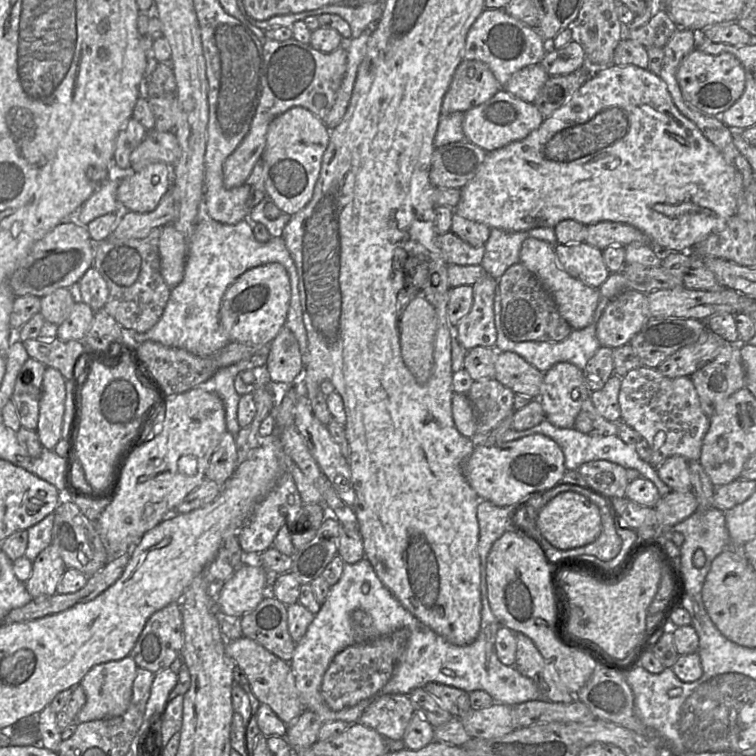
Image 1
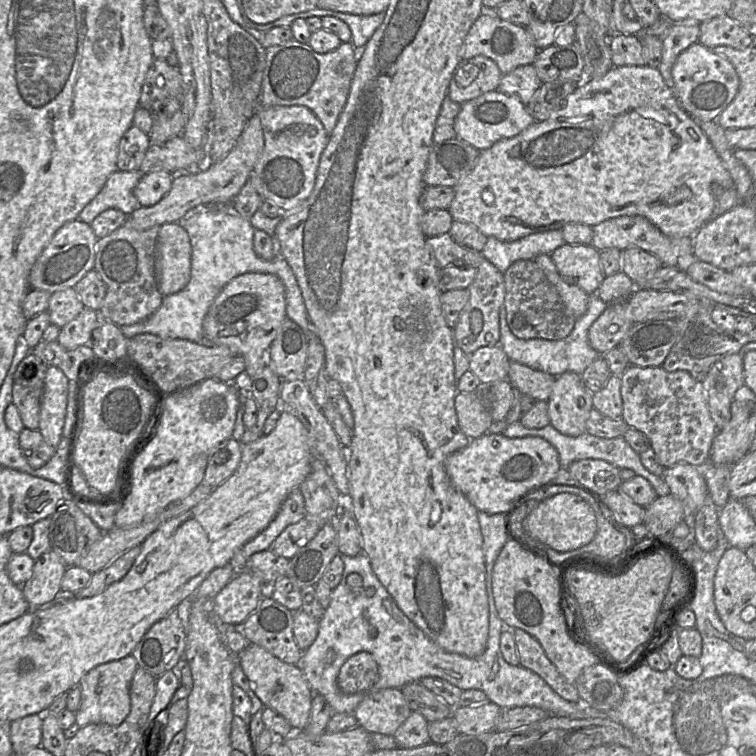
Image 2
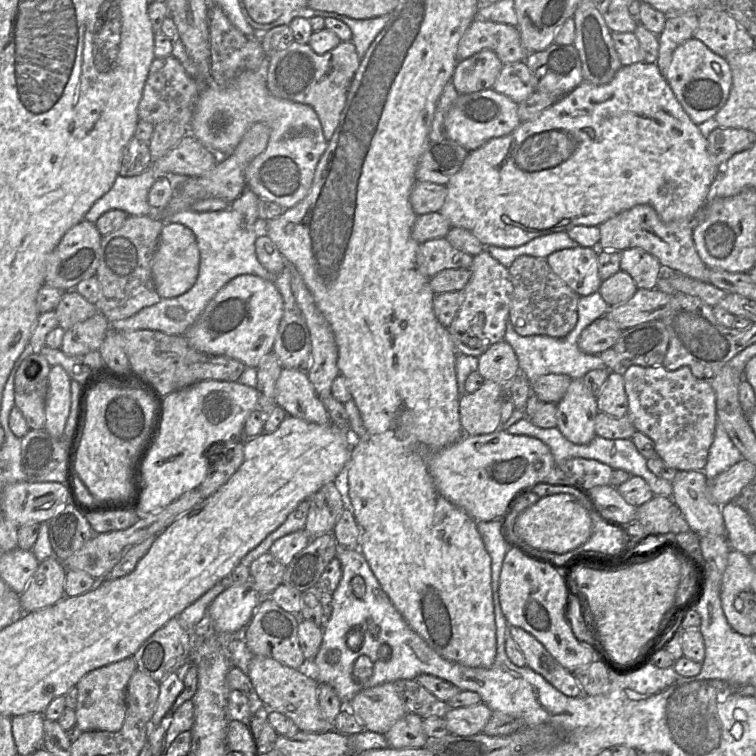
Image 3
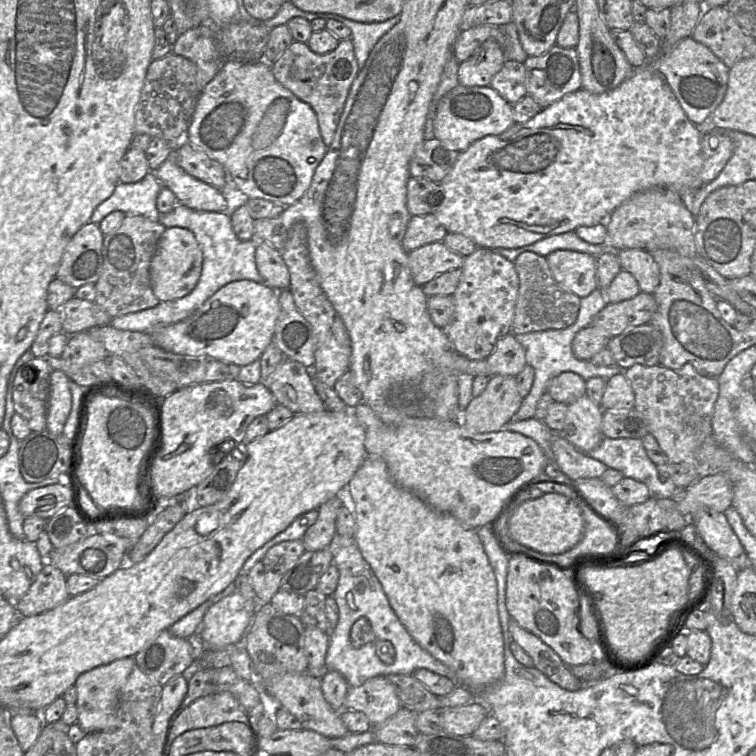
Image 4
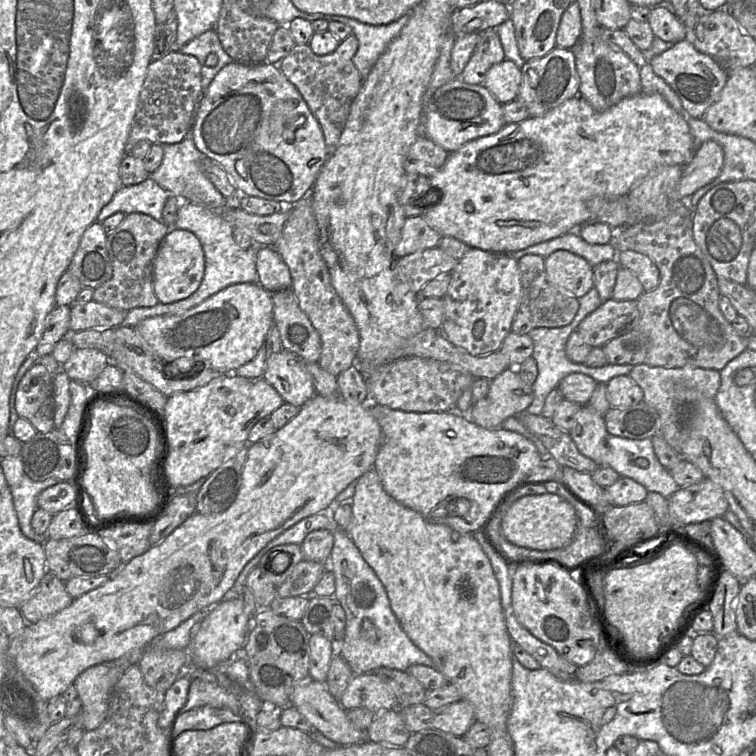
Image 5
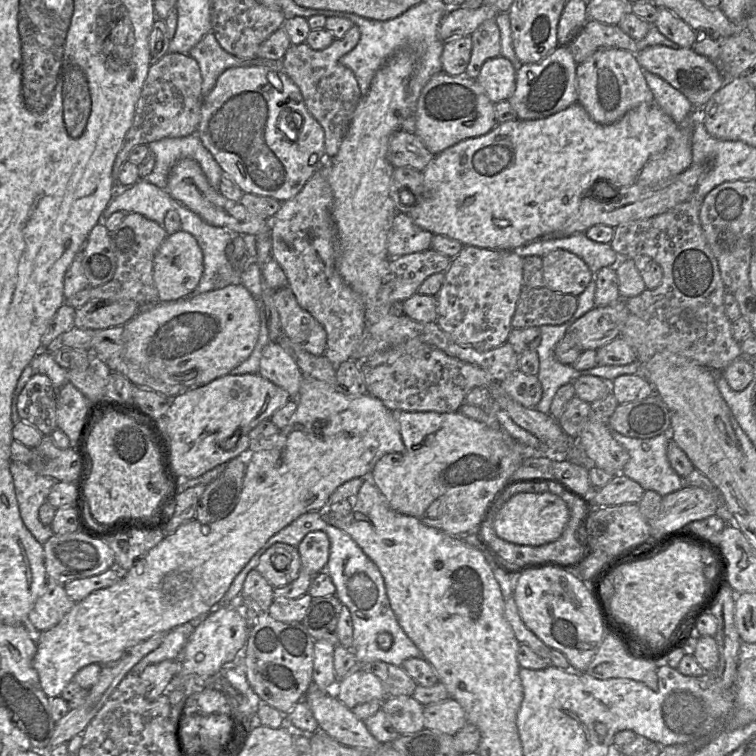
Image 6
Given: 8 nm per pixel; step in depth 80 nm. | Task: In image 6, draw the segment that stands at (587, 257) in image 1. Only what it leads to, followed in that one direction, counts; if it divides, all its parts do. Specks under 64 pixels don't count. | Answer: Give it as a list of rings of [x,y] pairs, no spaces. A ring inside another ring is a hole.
[[[554,250],[542,260],[544,282],[553,291],[578,296],[593,279],[587,264],[568,250]]]

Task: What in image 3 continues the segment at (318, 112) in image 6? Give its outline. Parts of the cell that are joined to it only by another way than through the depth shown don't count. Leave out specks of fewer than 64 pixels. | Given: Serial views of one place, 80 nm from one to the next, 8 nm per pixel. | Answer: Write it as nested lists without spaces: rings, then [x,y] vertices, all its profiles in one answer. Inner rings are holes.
[[[293,41],[288,47],[267,57],[265,63],[265,77],[269,91],[277,98],[292,102],[308,104],[317,113],[324,136],[329,141],[339,124],[341,113],[346,104],[348,91],[354,75],[359,68],[361,58],[352,41],[341,41],[332,50],[320,55],[315,53],[308,43]]]

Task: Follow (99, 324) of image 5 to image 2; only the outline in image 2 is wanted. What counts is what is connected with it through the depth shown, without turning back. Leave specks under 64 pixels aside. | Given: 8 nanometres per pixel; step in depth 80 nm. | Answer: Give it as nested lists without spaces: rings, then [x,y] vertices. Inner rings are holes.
[[[67,288],[51,294],[47,312],[51,324],[64,327],[75,319],[85,308],[74,288]]]

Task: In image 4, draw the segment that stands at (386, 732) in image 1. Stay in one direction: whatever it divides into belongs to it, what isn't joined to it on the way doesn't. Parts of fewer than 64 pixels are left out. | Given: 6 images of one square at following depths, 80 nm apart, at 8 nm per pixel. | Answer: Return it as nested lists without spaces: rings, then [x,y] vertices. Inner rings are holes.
[[[384,676],[368,679],[359,687],[350,687],[343,709],[364,713],[371,725],[381,725],[401,709],[392,683]]]

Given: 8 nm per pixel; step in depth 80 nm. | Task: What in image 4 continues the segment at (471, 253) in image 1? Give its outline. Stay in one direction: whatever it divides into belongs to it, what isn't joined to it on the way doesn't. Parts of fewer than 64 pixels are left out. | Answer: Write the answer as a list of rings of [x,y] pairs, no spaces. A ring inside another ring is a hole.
[[[443,241],[421,246],[408,254],[412,279],[414,283],[420,287],[423,287],[426,283],[445,272],[461,269],[465,258],[466,257],[463,257],[459,253],[449,249]]]

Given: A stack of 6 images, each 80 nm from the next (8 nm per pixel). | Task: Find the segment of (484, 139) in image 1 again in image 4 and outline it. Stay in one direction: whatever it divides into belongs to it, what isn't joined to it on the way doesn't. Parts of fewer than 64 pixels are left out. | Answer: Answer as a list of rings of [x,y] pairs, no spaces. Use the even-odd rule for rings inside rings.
[[[459,84],[443,96],[437,105],[434,135],[461,153],[473,142],[488,135],[499,135],[514,123],[512,105],[491,86],[464,87]]]

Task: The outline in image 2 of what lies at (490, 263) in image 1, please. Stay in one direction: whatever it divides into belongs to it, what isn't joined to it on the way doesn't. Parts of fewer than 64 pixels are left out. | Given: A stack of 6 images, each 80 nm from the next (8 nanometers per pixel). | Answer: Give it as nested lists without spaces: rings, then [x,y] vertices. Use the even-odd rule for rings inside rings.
[[[558,229],[533,233],[515,241],[488,237],[481,253],[484,259],[505,273],[518,260],[533,260],[541,254],[550,255],[565,244],[562,231]]]

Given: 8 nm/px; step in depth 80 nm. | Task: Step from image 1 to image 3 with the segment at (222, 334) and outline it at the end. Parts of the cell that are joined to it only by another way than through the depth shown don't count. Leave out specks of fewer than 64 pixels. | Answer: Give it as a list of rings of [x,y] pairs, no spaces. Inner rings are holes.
[[[207,198],[192,204],[186,209],[173,214],[164,223],[180,223],[194,233],[199,252],[200,266],[195,284],[184,294],[168,299],[161,299],[159,303],[143,308],[135,315],[110,322],[110,328],[115,331],[153,330],[168,335],[184,335],[198,320],[214,296],[233,278],[239,275],[252,274],[269,280],[280,291],[285,310],[296,310],[298,304],[291,287],[289,265],[279,274],[272,274],[259,262],[256,256],[256,230],[245,230],[239,225],[239,216],[230,209],[230,203],[220,198]]]

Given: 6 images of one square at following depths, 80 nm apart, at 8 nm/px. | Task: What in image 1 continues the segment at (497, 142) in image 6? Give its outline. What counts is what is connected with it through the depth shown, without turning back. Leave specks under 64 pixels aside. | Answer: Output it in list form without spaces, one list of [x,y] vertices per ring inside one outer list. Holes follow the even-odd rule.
[[[610,65],[595,73],[574,93],[574,95],[526,138],[514,141],[497,150],[487,152],[475,177],[461,189],[461,198],[454,213],[471,221],[485,224],[507,232],[528,231],[540,227],[555,227],[567,219],[586,226],[600,221],[622,222],[642,231],[659,251],[686,252],[709,234],[721,229],[737,213],[738,195],[742,178],[719,150],[702,134],[701,130],[685,117],[675,106],[666,83],[660,76],[648,69],[635,65]]]

